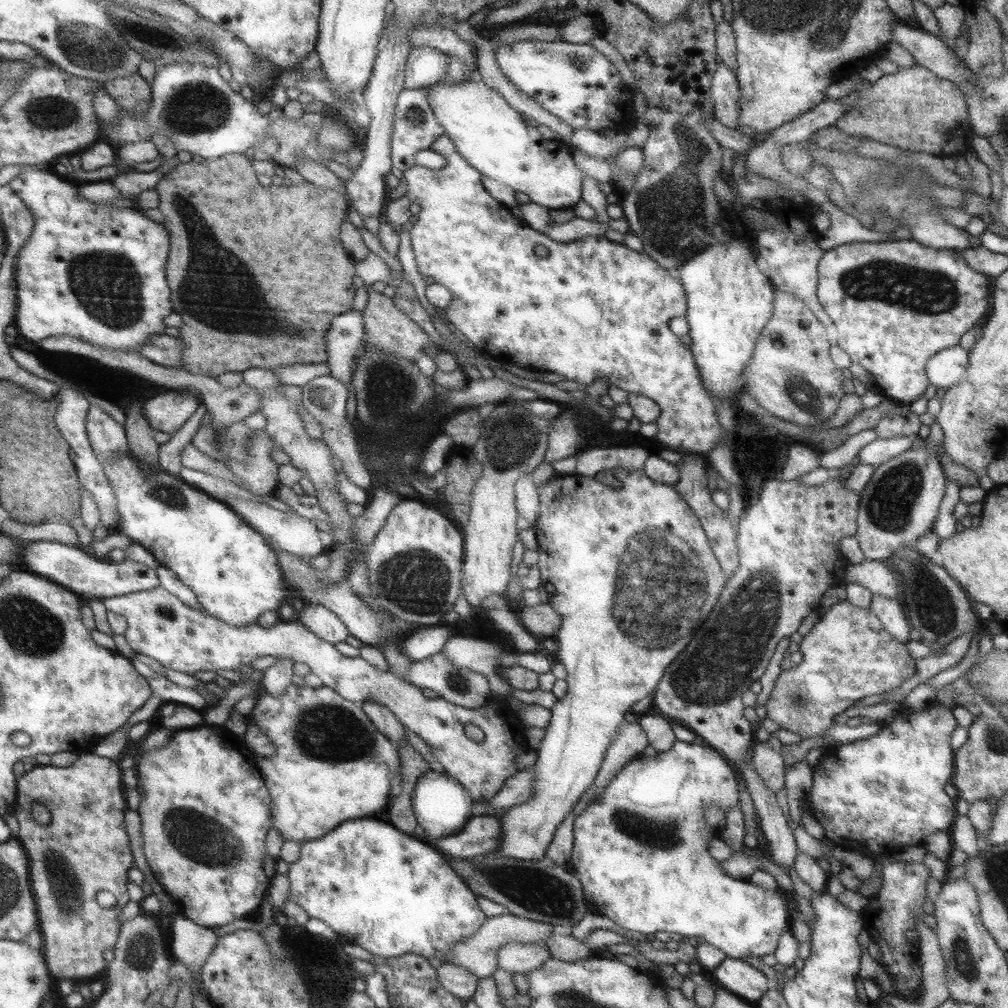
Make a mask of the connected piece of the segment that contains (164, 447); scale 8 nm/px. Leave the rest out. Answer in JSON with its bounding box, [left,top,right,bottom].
[158,404,206,476]

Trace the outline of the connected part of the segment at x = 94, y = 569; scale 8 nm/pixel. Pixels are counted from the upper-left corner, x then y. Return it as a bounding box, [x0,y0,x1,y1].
[11,540,159,598]

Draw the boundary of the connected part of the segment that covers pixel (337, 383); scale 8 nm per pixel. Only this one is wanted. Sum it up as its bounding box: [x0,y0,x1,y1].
[300,374,373,490]

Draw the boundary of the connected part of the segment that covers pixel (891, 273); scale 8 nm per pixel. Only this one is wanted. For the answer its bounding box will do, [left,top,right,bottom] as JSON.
[816,239,992,403]

